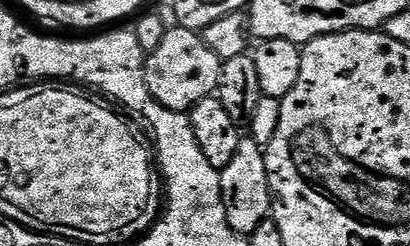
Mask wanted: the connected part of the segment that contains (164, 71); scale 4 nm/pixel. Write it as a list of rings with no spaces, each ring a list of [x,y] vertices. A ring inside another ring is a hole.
[[[172,25],[165,30],[158,49],[147,52],[144,72],[146,89],[150,89],[154,101],[158,101],[171,111],[188,113],[194,105],[198,105],[198,101],[206,101],[206,97],[219,92],[222,61],[218,53],[213,53],[206,46],[201,32]]]

